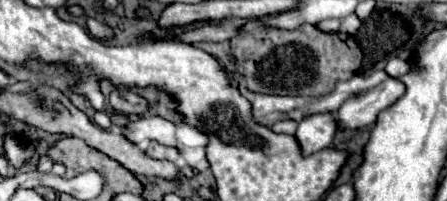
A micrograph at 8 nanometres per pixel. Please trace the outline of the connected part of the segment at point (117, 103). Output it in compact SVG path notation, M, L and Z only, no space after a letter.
M115 88L109 96L109 106L115 110L115 112L123 112L123 114L147 114L149 112L149 102L135 94L131 88Z

